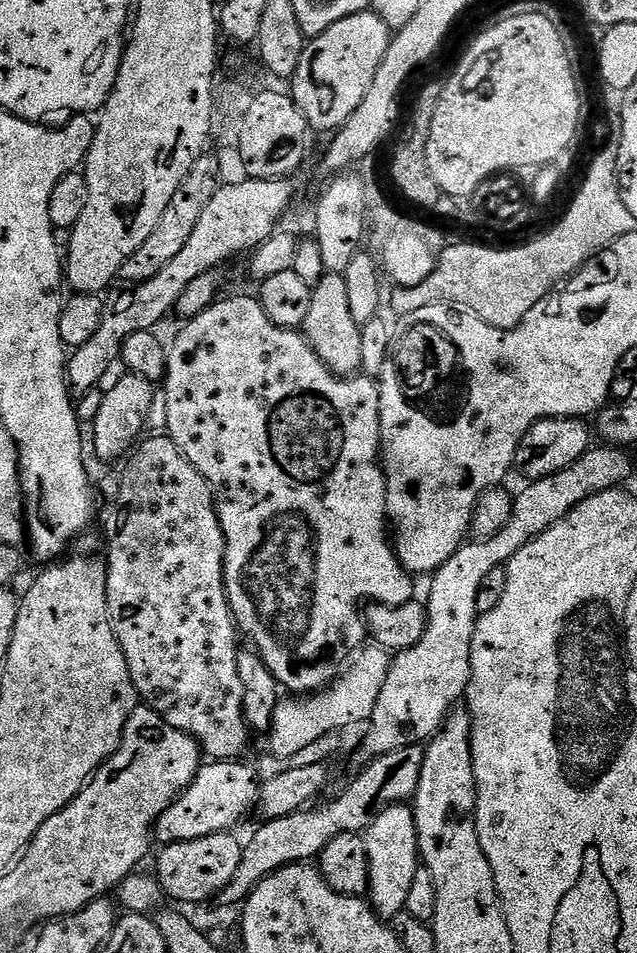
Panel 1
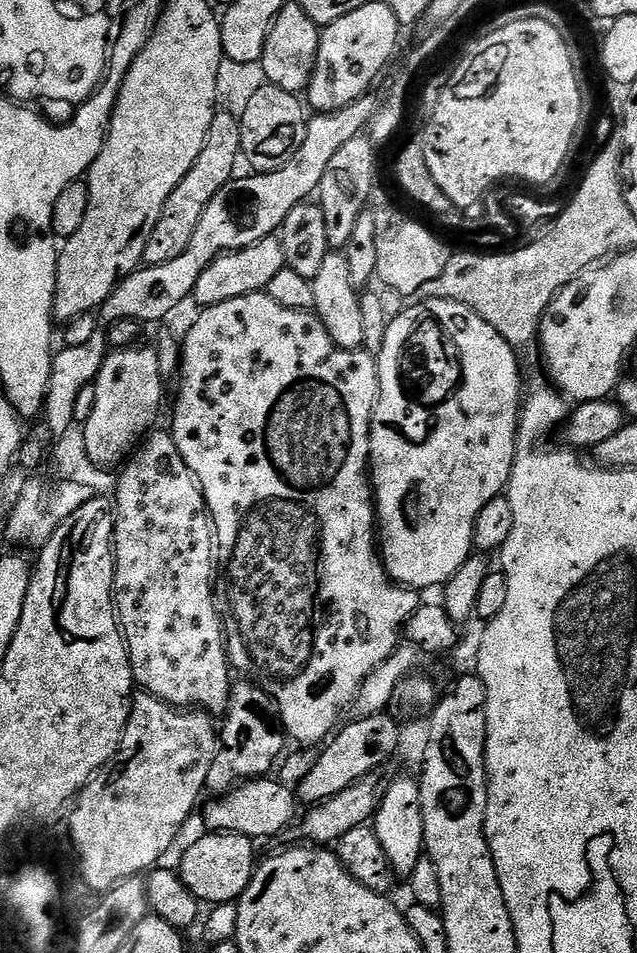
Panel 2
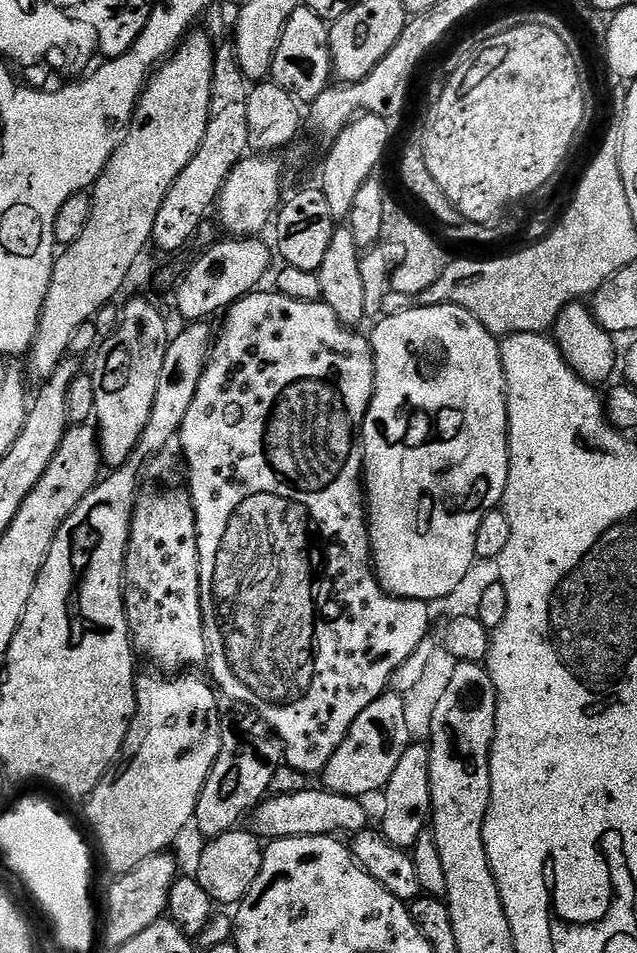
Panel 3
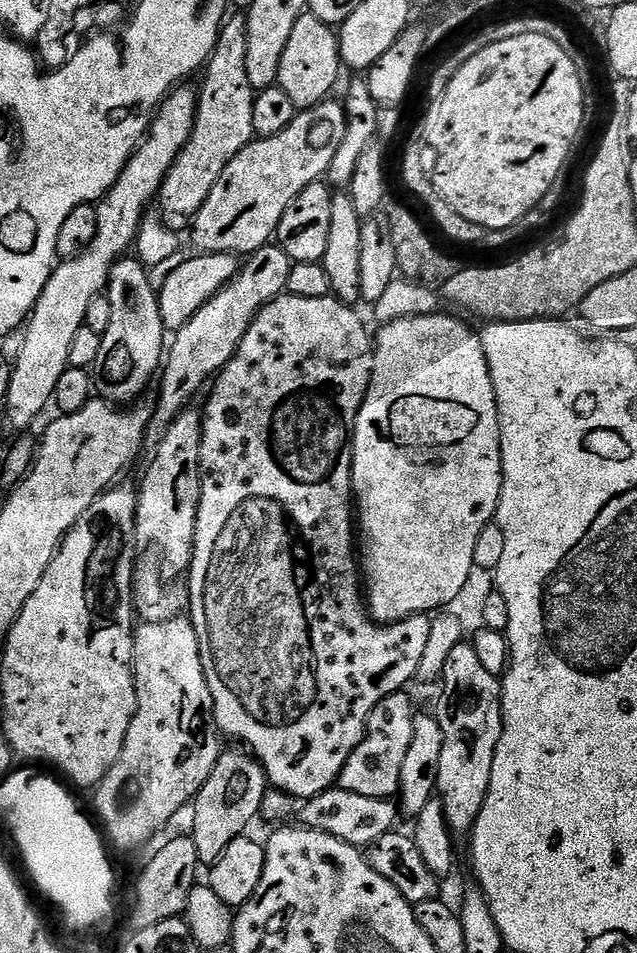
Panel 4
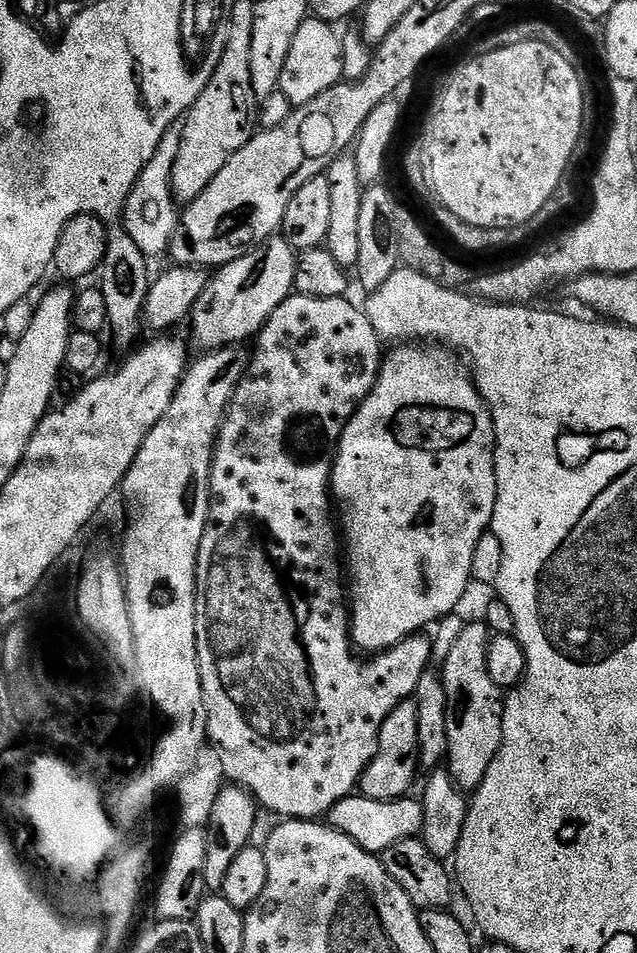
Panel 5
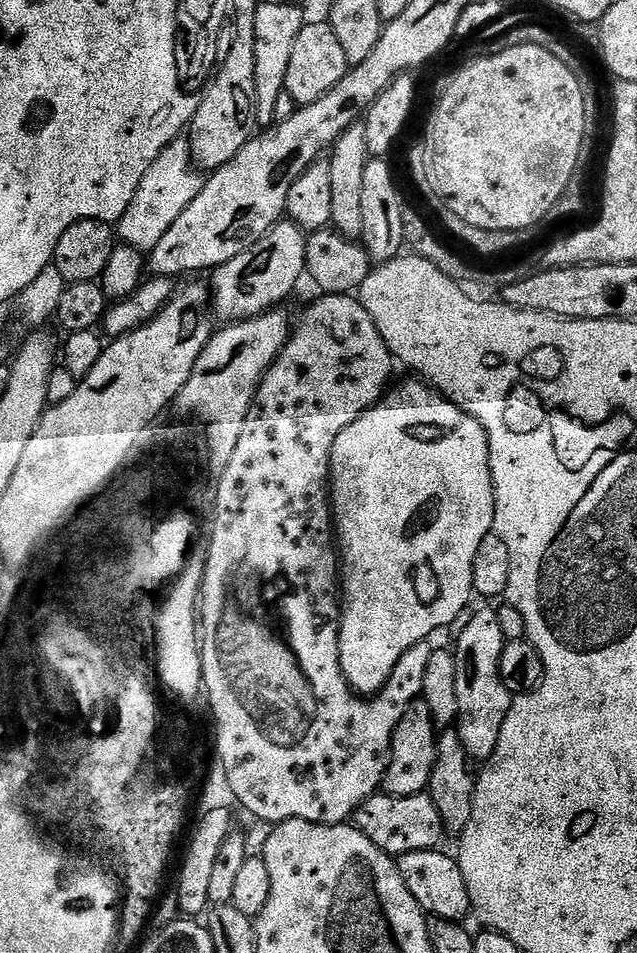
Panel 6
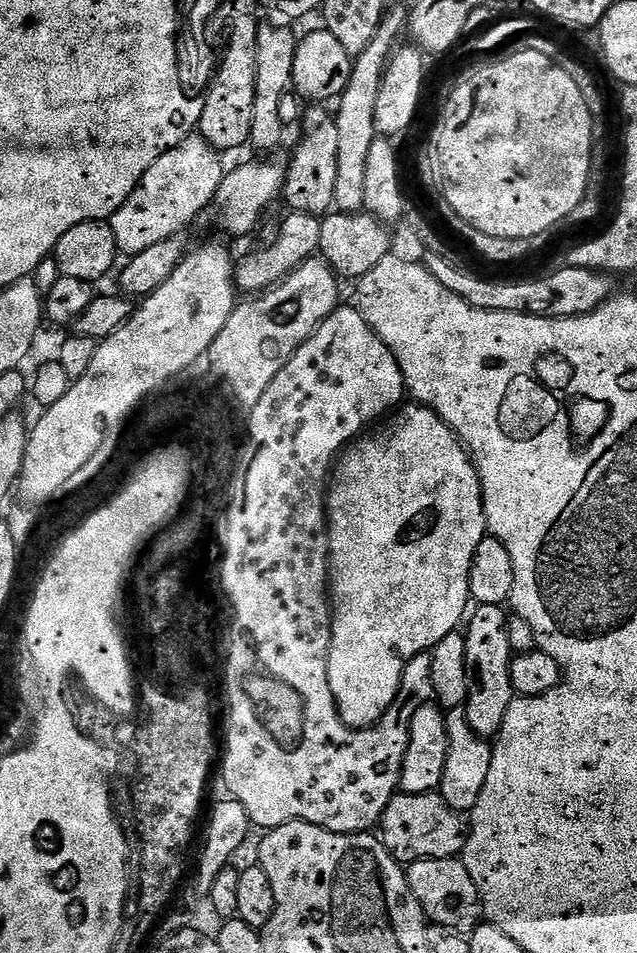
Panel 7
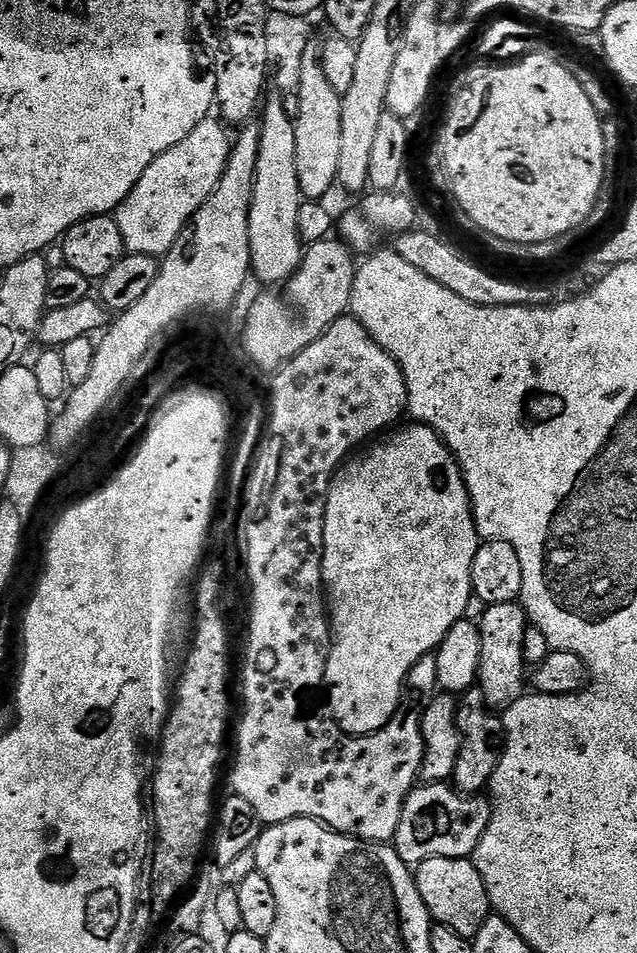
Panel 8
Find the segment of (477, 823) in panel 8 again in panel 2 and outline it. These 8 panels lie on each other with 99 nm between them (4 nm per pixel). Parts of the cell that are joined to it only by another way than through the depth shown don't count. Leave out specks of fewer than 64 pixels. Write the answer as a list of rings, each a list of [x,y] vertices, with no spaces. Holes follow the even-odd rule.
[[[261,778],[259,780],[246,780],[243,784],[212,798],[208,805],[205,803],[204,824],[208,832],[233,832],[239,836],[247,836],[253,842],[261,842],[267,836],[276,836],[284,832],[297,819],[296,808],[298,809],[298,796],[287,784],[281,784],[276,778]]]

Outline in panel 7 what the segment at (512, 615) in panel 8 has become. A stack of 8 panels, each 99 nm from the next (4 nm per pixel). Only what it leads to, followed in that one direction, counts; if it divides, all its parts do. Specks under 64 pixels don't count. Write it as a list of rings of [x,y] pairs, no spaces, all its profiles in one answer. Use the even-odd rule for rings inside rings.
[[[481,604],[475,610],[476,613],[473,611],[467,617],[464,632],[468,697],[463,709],[470,726],[478,735],[495,738],[500,733],[500,727],[506,718],[506,710],[510,710],[510,702],[514,698],[510,682],[510,665],[514,653],[508,637],[509,613],[498,604]]]

